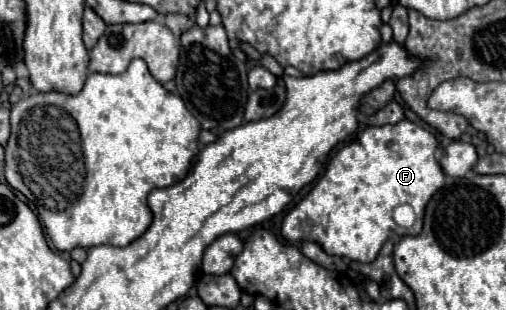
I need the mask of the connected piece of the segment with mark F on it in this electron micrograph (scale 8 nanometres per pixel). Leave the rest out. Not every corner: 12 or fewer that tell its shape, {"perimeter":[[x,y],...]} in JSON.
{"perimeter":[[366,127],[282,221],[290,243],[374,261],[444,185],[434,135]]}

